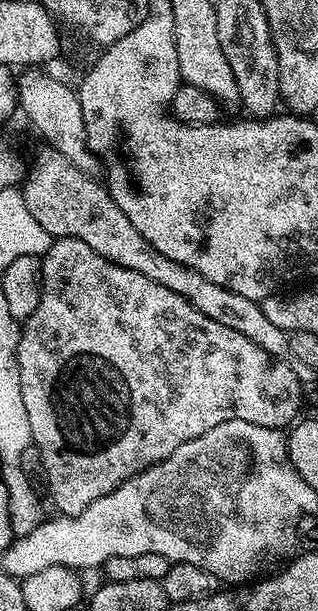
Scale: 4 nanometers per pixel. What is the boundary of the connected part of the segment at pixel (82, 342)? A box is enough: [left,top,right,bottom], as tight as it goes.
[16,238,302,516]

